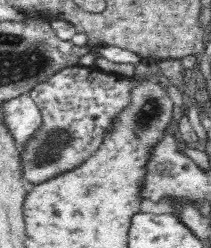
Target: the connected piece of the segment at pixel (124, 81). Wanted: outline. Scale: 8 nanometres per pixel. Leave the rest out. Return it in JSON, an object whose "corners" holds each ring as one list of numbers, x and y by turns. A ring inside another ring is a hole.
{"corners":[[77,65,62,69,45,83,36,85,29,95,40,109,41,123,29,140,18,145,21,172,28,187,81,168,113,132,113,125,131,105,133,89,138,84,134,77,105,72,95,65]]}

